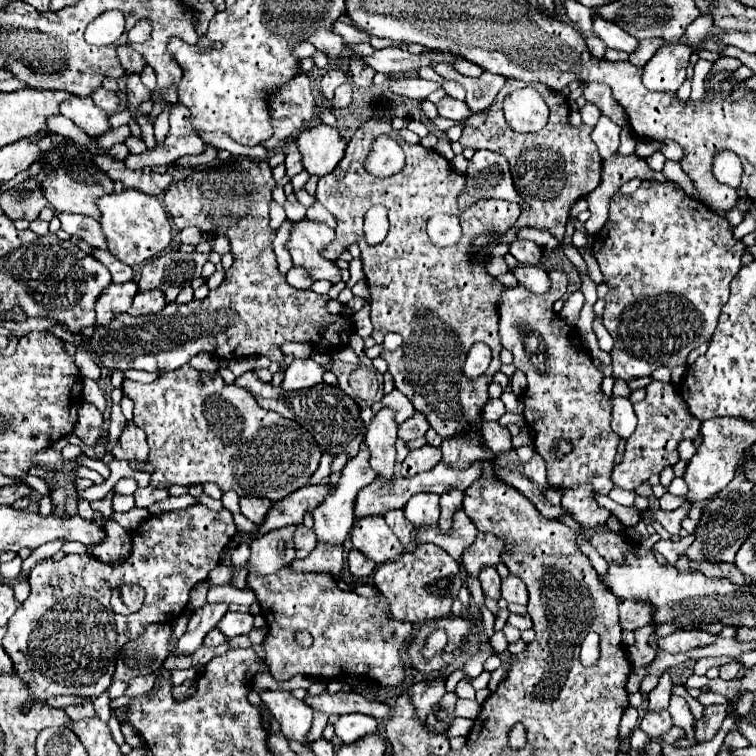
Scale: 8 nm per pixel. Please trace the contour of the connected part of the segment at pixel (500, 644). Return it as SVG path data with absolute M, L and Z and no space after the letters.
M498 630L498 632L494 632L494 636L490 638L490 646L494 648L494 652L506 652L506 648L508 648L508 640L506 640L506 636L504 636L504 632L502 630Z

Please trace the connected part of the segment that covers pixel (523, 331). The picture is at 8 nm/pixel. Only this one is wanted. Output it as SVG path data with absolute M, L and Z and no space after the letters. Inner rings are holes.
M550 270L548 274L552 284L562 286L552 286L544 296L536 296L524 286L506 288L500 302L498 334L502 346L512 352L514 366L528 378L524 418L534 430L536 452L546 462L548 484L556 488L590 484L596 492L608 494L614 488L610 470L620 438L610 428L610 400L600 388L604 374L594 368L580 332L552 310L552 304L564 298L568 286L566 274L560 270ZM560 442L572 444L572 450L562 458L556 452L556 444Z

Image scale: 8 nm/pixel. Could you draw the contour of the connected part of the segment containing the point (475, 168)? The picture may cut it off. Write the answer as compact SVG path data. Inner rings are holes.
M476 150L468 164L468 182L460 198L460 206L466 208L476 198L502 198L522 206L522 200L516 194L512 176L508 170L506 158L490 150Z

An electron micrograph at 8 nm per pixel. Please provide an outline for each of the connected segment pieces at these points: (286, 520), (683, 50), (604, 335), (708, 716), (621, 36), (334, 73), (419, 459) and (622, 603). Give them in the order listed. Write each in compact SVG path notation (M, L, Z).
M318 484L318 486L302 486L302 490L296 490L290 494L290 498L284 498L282 502L276 502L270 510L270 516L260 526L260 532L270 532L282 526L300 524L302 518L312 512L324 498L334 490L334 484Z
M684 42L664 44L658 48L658 52L644 64L644 86L654 92L676 92L686 78L692 52L694 50L690 50Z
M602 316L594 318L594 334L598 336L598 344L600 344L600 348L606 350L606 352L610 352L610 350L612 350L612 338L610 338L608 330L602 326Z
M708 706L704 710L702 720L694 728L696 730L696 740L698 742L712 740L718 734L724 718L726 718L726 706Z
M594 16L594 32L606 42L608 48L614 48L614 50L622 50L622 52L632 54L636 50L636 46L638 46L636 38L632 38L622 28L618 28L612 22L606 22L606 20L598 18L598 16Z
M338 68L328 70L328 72L324 74L324 78L322 78L322 94L330 100L332 94L334 94L334 88L340 86L340 84L344 84L344 82L348 82L348 74L346 74L346 72L342 72L342 70L338 70Z
M422 446L422 448L418 448L418 450L412 450L412 452L406 456L406 460L402 462L400 474L402 474L404 478L416 476L418 472L432 470L440 460L442 460L440 448L434 448L434 446Z
M620 598L618 610L622 630L636 630L640 626L652 624L652 608L646 606L646 604L630 602L630 599Z

